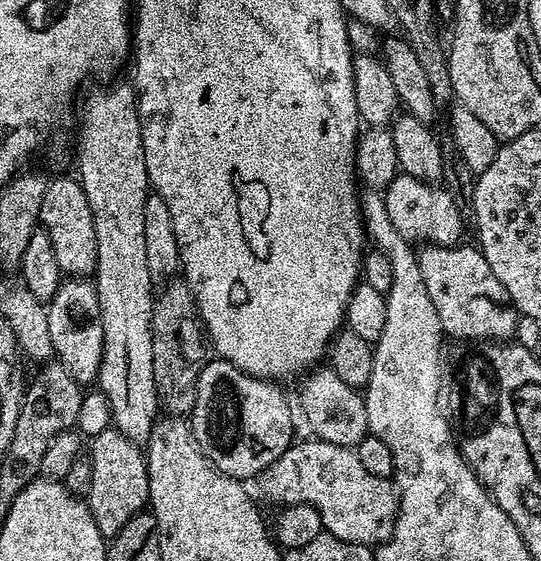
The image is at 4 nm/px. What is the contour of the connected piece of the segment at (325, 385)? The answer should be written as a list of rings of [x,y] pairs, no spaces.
[[[316,366],[303,377],[304,385],[300,388],[300,408],[304,411],[304,420],[313,437],[317,440],[334,442],[334,446],[355,449],[357,444],[363,442],[365,436],[369,435],[368,419],[366,418],[366,402],[363,395],[357,389],[346,386],[338,374],[330,366]]]

